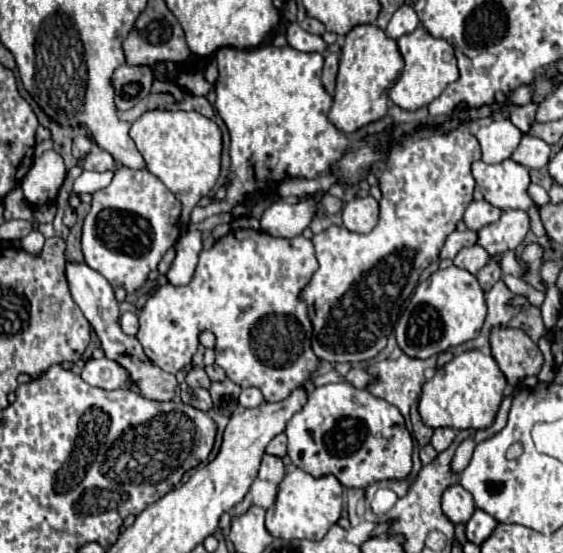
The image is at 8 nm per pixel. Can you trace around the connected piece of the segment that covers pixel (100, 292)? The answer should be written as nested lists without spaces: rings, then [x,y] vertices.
[[[67,262],[65,264],[65,278],[69,282],[69,290],[73,300],[77,302],[77,306],[81,308],[81,312],[85,314],[85,318],[91,322],[91,328],[97,332],[97,338],[101,342],[101,348],[105,350],[105,356],[119,362],[123,368],[129,370],[131,378],[137,380],[139,384],[139,392],[149,398],[149,400],[171,400],[175,396],[175,388],[177,388],[177,380],[173,374],[163,372],[161,368],[157,368],[145,354],[141,344],[137,342],[137,338],[123,334],[121,326],[119,326],[119,304],[115,300],[115,290],[111,288],[111,284],[97,272],[91,270],[85,262]]]

